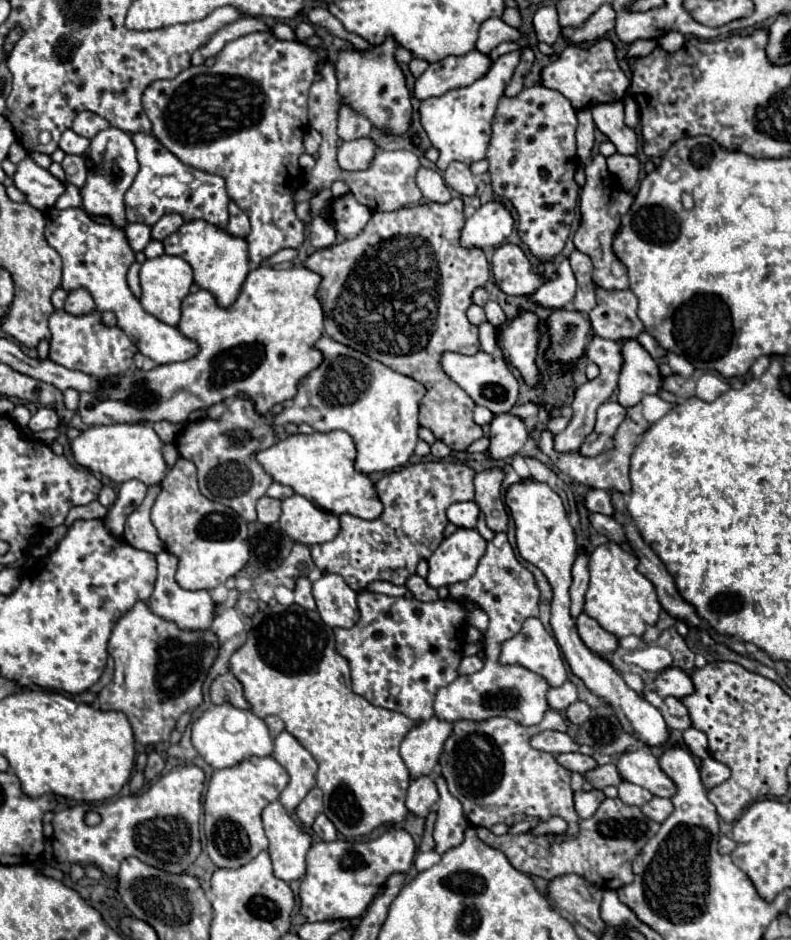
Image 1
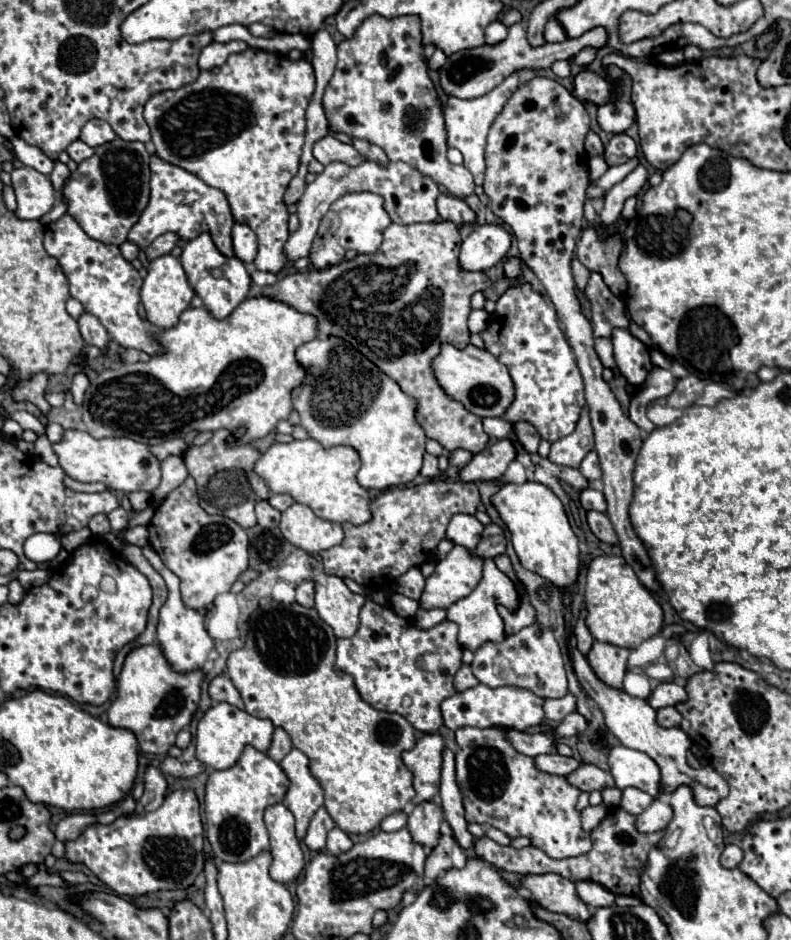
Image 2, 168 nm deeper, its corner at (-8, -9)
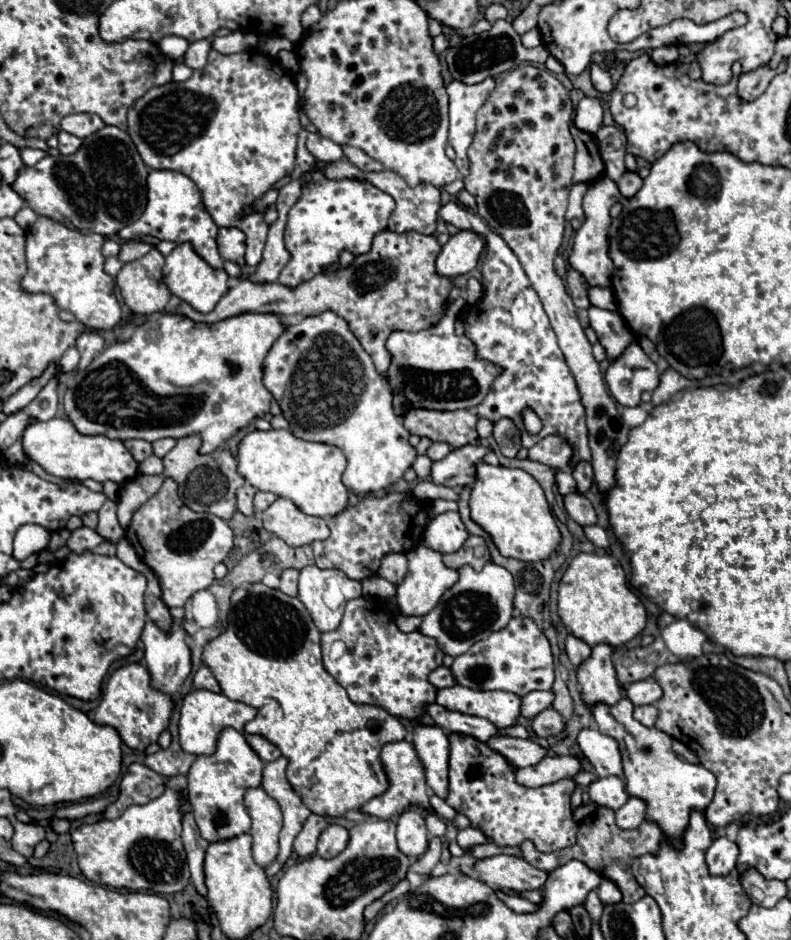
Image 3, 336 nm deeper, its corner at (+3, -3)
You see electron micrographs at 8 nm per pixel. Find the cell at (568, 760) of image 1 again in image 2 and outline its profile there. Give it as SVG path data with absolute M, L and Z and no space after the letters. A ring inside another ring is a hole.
M539 754L533 760L541 772L557 774L557 776L567 776L567 772L573 772L579 766L575 758L567 758L561 754Z

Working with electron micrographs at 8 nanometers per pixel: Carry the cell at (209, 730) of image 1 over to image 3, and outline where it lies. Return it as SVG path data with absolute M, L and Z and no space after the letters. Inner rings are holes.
M194 690L190 692L180 710L180 746L184 752L194 754L194 756L204 756L212 754L216 750L218 736L224 728L234 728L234 730L244 730L244 726L256 716L256 710L252 706L246 706L242 702L228 700L224 694L216 694L210 690Z

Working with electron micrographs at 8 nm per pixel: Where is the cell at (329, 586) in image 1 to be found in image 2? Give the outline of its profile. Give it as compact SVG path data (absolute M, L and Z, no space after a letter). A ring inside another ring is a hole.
M327 576L325 584L315 584L315 610L333 628L337 638L351 638L359 628L359 610L367 596L355 594L339 576Z

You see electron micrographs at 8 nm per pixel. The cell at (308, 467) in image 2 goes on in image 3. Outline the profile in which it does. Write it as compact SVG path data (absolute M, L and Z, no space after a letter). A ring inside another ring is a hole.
M254 430L238 446L238 472L256 490L290 498L308 516L336 516L348 506L348 488L342 484L346 456L330 444L316 444L296 438L290 430Z

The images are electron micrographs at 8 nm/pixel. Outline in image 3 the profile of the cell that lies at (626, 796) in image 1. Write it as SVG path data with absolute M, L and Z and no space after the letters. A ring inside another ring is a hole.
M608 776L608 778L598 778L594 784L588 786L590 800L598 806L606 806L612 810L618 810L628 802L630 794L626 792L624 780L618 776Z

